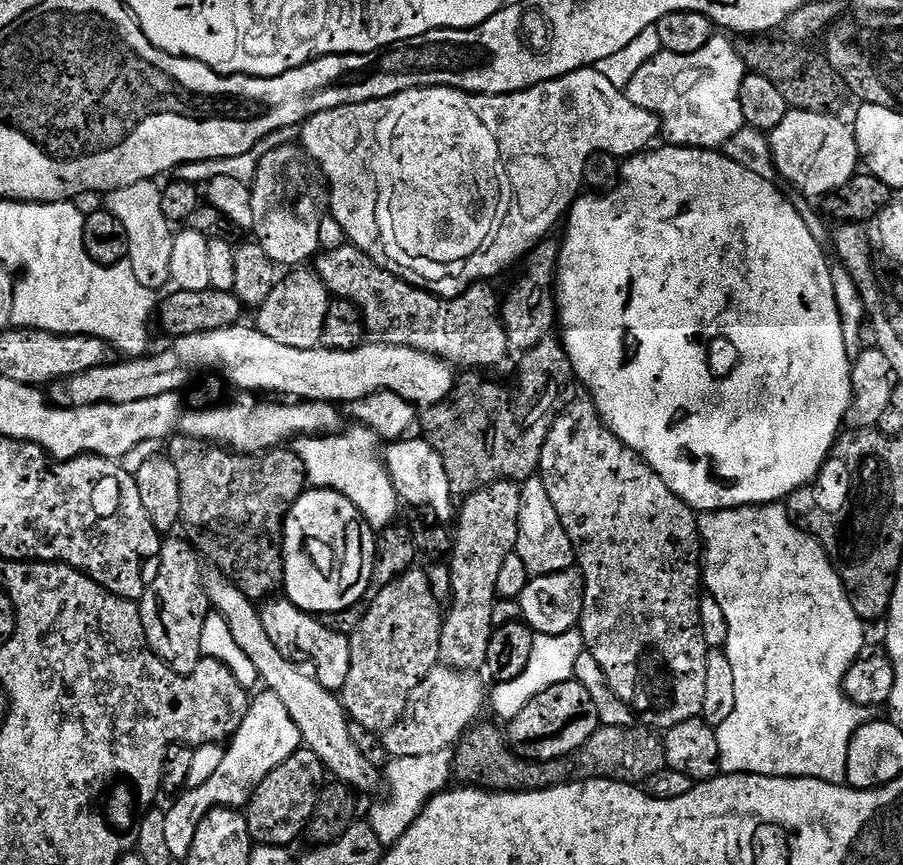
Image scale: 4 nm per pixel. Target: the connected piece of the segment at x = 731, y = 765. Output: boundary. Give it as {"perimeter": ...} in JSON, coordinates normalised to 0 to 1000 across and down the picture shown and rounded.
{"perimeter":[[[865,582],[828,584],[819,587],[806,587],[804,591],[791,591],[776,593],[772,601],[774,603],[775,623],[777,628],[777,675],[782,681],[783,688],[791,691],[791,696],[795,696],[795,701],[800,701],[800,705],[804,709],[804,742],[801,747],[801,754],[808,761],[808,770],[813,773],[813,794],[817,808],[813,812],[813,821],[808,824],[808,830],[804,830],[804,835],[800,835],[800,839],[793,843],[793,852],[795,853],[795,867],[797,868],[797,891],[808,897],[878,897],[879,899],[906,899],[914,902],[920,906],[932,906],[938,903],[937,895],[937,876],[941,867],[941,858],[946,853],[946,849],[955,839],[962,837],[965,832],[976,831],[977,823],[975,818],[960,818],[959,816],[949,816],[949,814],[935,801],[935,785],[941,775],[941,770],[950,761],[950,756],[959,748],[957,740],[958,718],[946,705],[946,701],[941,701],[939,695],[939,684],[935,681],[935,674],[930,672],[930,665],[924,659],[924,654],[919,650],[919,645],[914,640],[913,632],[909,631],[898,616],[888,615],[880,605],[875,600],[872,586]]]}

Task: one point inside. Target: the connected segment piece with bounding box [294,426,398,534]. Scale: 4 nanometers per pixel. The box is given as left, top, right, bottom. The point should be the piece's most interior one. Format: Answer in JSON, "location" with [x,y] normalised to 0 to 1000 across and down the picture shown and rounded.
{"location":[389,535]}

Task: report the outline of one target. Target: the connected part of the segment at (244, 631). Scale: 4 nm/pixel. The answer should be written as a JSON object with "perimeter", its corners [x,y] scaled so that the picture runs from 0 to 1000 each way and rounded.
{"perimeter":[[[235,665],[228,671],[231,699],[248,716],[250,724],[255,724],[259,740],[264,747],[268,747],[268,751],[272,751],[272,761],[277,761],[277,765],[281,765],[288,776],[291,794],[312,807],[312,814],[317,821],[321,821],[321,830],[326,830],[326,837],[330,839],[336,864],[347,868],[375,905],[385,908],[395,917],[412,916],[420,906],[422,910],[422,889],[411,884],[405,873],[392,862],[385,824],[381,822],[378,806],[361,798],[361,793],[353,791],[333,769],[322,768],[308,751],[308,747],[299,742],[295,724],[290,724],[288,703],[250,667]]]}

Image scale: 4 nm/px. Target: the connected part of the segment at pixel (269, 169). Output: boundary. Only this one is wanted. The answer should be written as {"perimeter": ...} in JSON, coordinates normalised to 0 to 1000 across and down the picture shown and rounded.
{"perimeter":[[[331,165],[313,166],[307,171],[298,171],[291,177],[293,180],[283,190],[283,200],[277,207],[279,220],[279,232],[281,234],[281,261],[278,267],[281,269],[282,281],[295,289],[302,303],[308,308],[337,308],[355,290],[352,280],[352,261],[357,242],[354,235],[361,231],[361,209],[354,201],[353,194],[346,186],[346,182],[337,175]]]}

